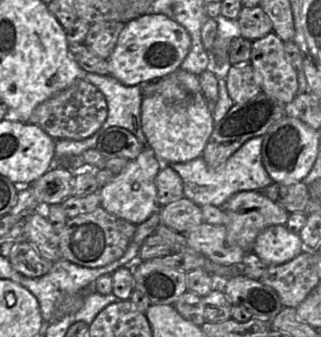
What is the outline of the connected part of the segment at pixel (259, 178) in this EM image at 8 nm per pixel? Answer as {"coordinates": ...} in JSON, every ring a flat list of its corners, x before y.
{"coordinates":[[262,136,247,140,225,162,216,168,210,168,202,155,187,162,168,163,162,161,162,167,169,165,180,175,183,181,183,197,191,200,198,206,210,204,220,207,238,192,263,191,273,182,262,162,262,142]]}

